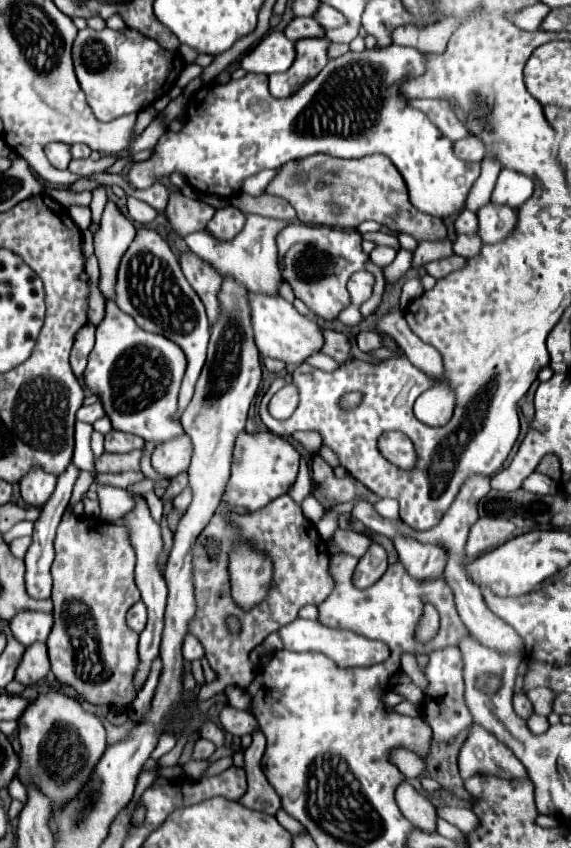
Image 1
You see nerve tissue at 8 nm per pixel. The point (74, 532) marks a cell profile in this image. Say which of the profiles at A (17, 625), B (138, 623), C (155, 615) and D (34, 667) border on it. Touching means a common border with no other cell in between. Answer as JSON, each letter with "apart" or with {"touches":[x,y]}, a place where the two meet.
{"A":{"touches":[51,627]},"B":{"touches":[125,619]},"C":{"touches":[135,561]},"D":{"touches":[48,656]}}

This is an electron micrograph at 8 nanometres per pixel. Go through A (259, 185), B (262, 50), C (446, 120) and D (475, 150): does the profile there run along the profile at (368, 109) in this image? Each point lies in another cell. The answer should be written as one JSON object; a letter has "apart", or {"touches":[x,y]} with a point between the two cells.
{"A":{"touches":[254,174]},"B":{"touches":[258,73]},"C":{"touches":[429,120]},"D":{"touches":[461,158]}}

